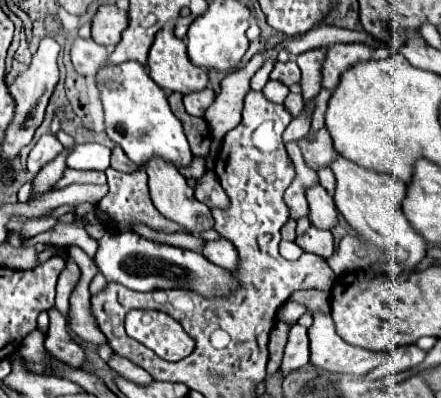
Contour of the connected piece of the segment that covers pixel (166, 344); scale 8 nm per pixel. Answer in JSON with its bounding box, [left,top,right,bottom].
[126,311,194,361]

